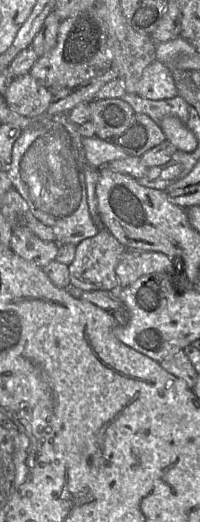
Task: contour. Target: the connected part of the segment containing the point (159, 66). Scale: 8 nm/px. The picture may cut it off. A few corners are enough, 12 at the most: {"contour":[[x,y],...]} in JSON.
{"contour":[[158,60],[146,67],[137,95],[178,95],[173,72]]}

